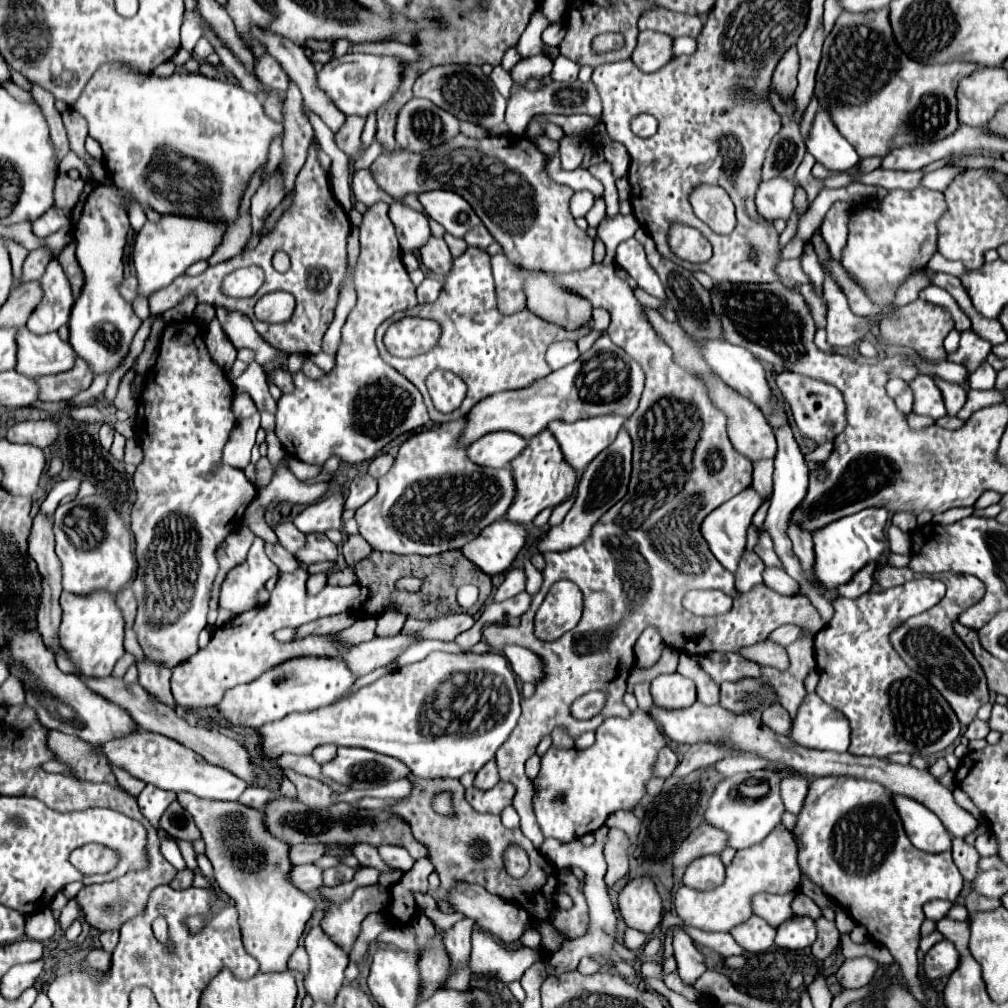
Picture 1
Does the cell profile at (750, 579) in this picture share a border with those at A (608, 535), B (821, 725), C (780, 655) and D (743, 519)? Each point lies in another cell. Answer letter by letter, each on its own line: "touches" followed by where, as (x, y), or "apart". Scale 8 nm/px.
A: touches (743, 592)
B: apart
C: apart
D: touches (739, 561)

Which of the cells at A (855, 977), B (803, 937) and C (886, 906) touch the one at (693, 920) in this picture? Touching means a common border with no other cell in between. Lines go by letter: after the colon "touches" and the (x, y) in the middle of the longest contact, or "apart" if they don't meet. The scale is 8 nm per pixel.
A: apart
B: apart
C: touches (797, 853)

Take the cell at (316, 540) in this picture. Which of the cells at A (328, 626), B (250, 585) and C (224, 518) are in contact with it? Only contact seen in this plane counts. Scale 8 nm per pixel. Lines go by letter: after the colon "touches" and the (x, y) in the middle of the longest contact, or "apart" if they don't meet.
A: apart
B: apart
C: apart

